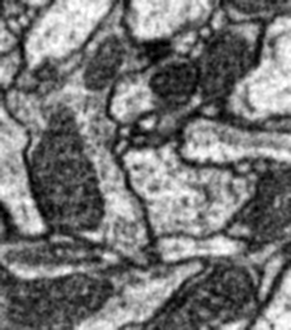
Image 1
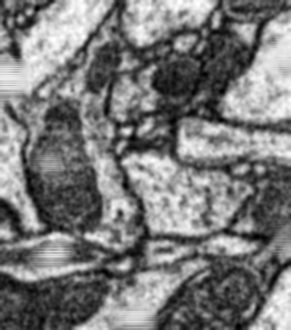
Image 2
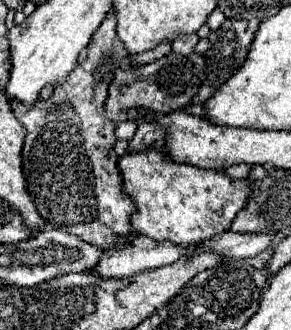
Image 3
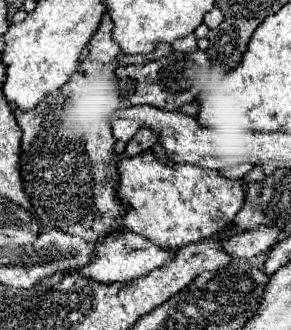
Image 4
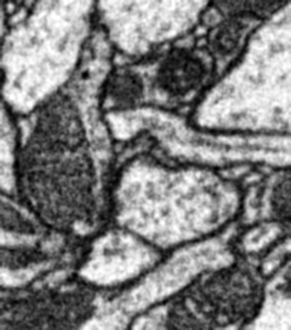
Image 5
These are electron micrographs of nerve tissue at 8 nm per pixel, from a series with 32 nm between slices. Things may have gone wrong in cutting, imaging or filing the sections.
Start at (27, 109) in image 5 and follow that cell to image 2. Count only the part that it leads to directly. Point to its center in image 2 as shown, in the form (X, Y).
(58, 31)

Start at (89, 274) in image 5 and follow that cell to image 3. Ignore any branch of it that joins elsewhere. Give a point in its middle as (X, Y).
(145, 255)

